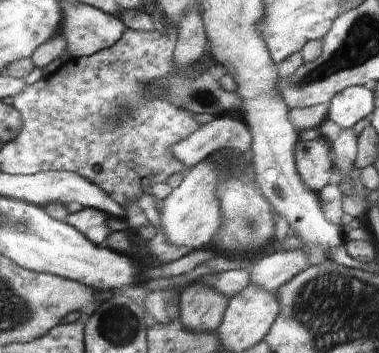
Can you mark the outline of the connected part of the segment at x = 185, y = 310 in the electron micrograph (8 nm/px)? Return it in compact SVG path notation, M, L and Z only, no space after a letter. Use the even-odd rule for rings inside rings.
M189 284L179 296L179 321L183 329L215 331L223 320L229 301L213 285Z

